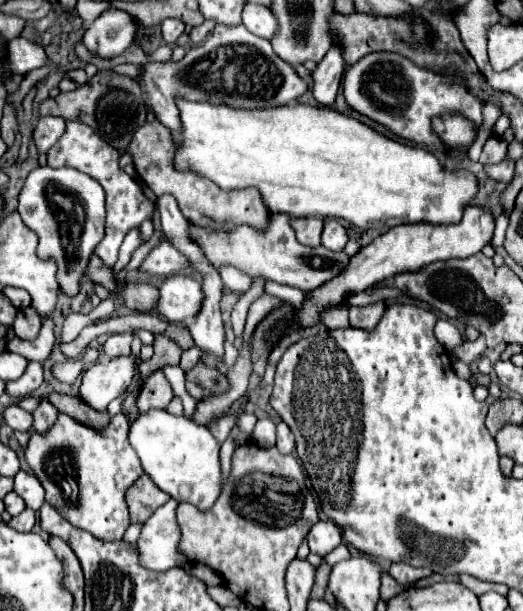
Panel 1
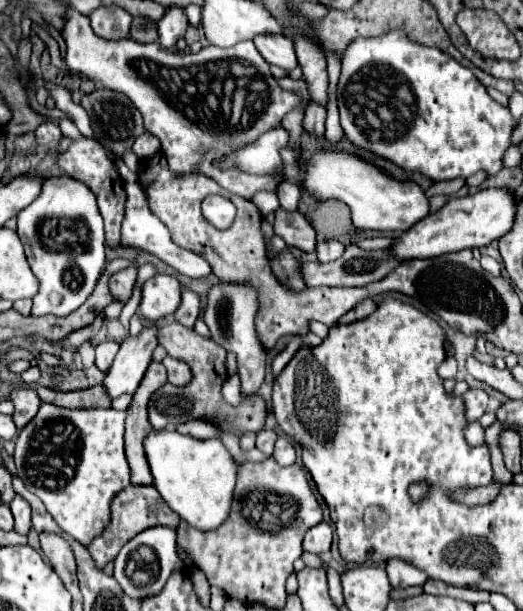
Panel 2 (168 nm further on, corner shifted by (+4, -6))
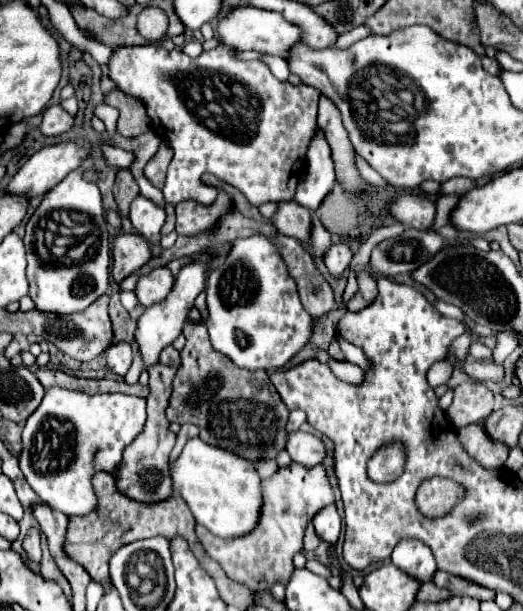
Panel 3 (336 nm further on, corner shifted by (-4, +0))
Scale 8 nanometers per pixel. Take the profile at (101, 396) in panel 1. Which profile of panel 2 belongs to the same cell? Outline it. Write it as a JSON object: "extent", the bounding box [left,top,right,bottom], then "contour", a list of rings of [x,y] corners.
{"extent":[104,322,160,398],"contour":[[[160,322],[148,324],[138,336],[128,336],[120,344],[120,352],[104,378],[104,386],[112,398],[126,392],[136,392],[146,368],[152,362],[152,352],[158,346]]]}

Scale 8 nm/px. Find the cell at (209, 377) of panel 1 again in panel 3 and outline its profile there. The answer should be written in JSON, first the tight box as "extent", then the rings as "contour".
{"extent":[160,346,182,368],"contour":[[[166,346],[166,348],[162,350],[162,354],[160,354],[160,362],[178,368],[178,366],[182,364],[182,360],[180,360],[180,352],[178,352],[174,346]]]}

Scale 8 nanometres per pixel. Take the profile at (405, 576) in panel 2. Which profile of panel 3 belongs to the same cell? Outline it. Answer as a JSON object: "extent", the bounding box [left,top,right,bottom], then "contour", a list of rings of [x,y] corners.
{"extent":[392,540,438,582],"contour":[[[402,540],[392,552],[392,564],[404,574],[422,582],[432,580],[434,572],[438,570],[432,550],[418,540]]]}

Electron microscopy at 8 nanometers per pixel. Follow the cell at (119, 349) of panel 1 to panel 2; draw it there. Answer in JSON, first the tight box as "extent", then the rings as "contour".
{"extent":[94,340,120,372],"contour":[[[106,340],[106,342],[102,342],[102,344],[96,346],[96,362],[94,364],[98,366],[98,370],[106,372],[112,366],[118,348],[120,348],[120,344],[114,342],[114,340]]]}

